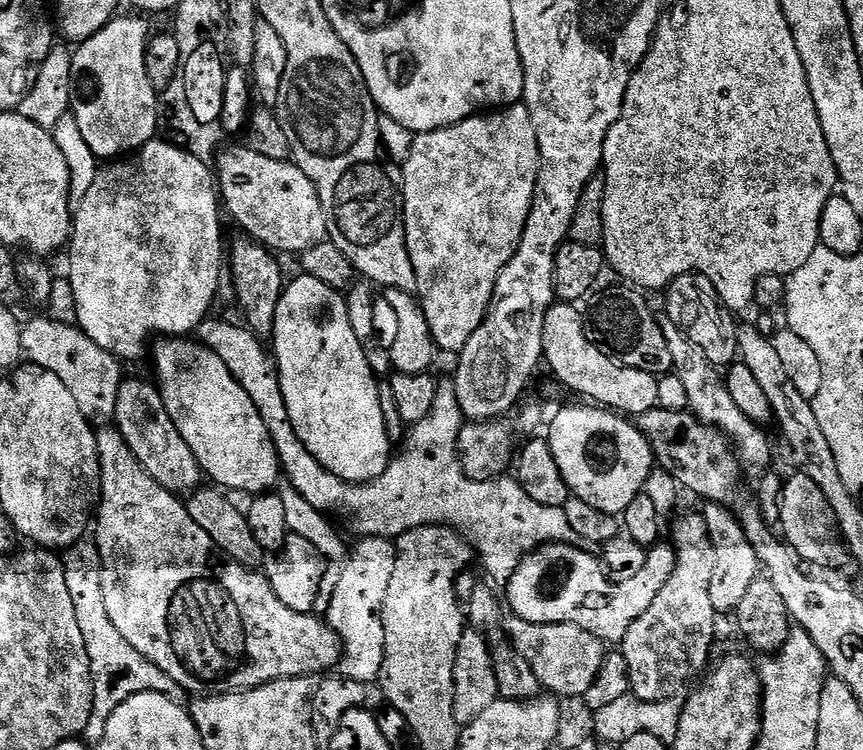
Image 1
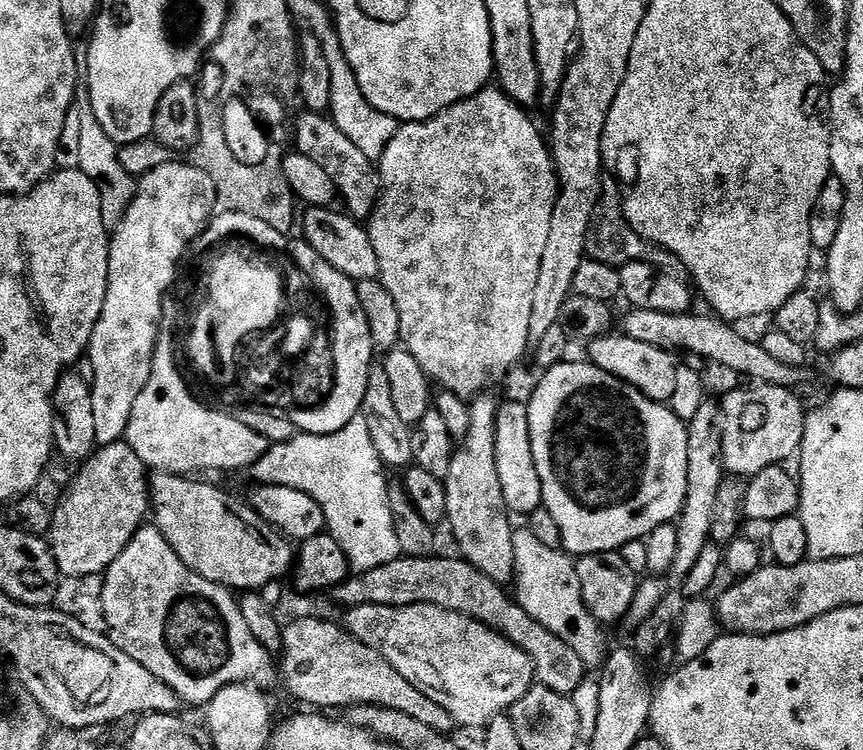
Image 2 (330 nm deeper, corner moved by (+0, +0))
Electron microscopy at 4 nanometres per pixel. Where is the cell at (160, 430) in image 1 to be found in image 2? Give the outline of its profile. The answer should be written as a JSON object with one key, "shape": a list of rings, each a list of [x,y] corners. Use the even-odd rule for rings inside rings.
{"shape":[[[156,472],[150,480],[150,497],[151,507],[150,512],[156,520],[154,520],[155,527],[159,528],[160,532],[166,538],[166,542],[178,554],[178,558],[182,558],[182,562],[186,562],[186,566],[190,566],[190,570],[194,570],[202,578],[206,578],[210,582],[222,585],[223,588],[229,590],[259,590],[266,586],[267,583],[275,580],[283,581],[284,575],[291,573],[294,568],[294,548],[285,537],[281,536],[271,524],[267,524],[247,503],[244,504],[240,500],[235,500],[228,492],[219,492],[212,484],[195,484],[195,479],[187,476],[171,476],[169,472]]]}

